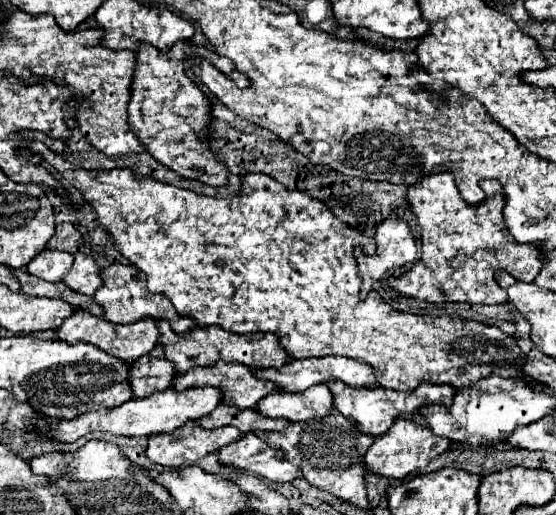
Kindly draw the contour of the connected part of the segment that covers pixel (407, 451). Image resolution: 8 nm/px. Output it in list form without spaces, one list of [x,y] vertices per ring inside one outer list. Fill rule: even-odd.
[[[397,418],[391,430],[385,436],[377,436],[371,448],[365,454],[365,466],[369,472],[387,476],[387,478],[403,478],[409,472],[427,466],[435,456],[439,456],[443,450],[449,448],[447,438],[437,438],[427,426],[421,426],[417,422]]]

